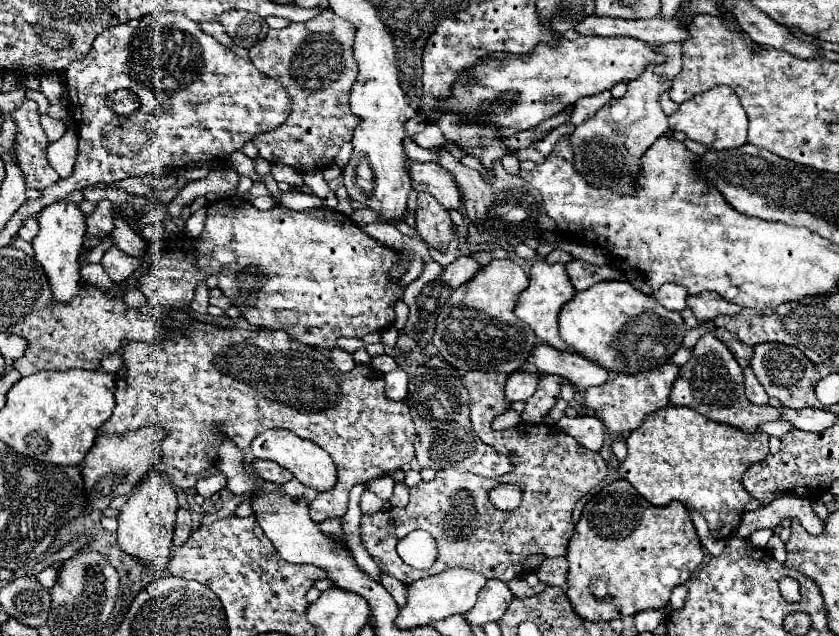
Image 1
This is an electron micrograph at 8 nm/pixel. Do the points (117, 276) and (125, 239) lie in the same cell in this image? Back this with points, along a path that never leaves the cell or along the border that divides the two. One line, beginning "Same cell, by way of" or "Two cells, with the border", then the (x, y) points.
Two cells, with the border (115, 245), (117, 246), (117, 248), (120, 248), (123, 252), (125, 252), (125, 254), (128, 254), (129, 256), (134, 256), (135, 258), (141, 260)

